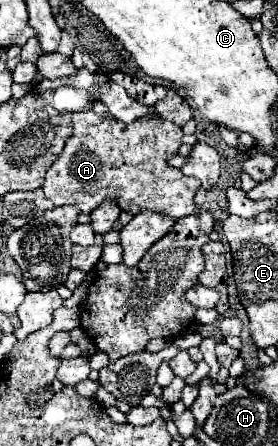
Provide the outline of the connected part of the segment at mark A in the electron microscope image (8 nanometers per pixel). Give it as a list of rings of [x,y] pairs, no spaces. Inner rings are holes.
[[[92,110],[76,112],[72,116],[72,126],[74,134],[48,168],[42,188],[55,207],[74,206],[90,214],[102,202],[118,198],[120,208],[134,216],[152,210],[178,220],[194,212],[194,194],[200,188],[200,180],[186,178],[180,168],[168,164],[182,146],[180,126],[164,122],[158,116],[144,116],[124,124],[110,114],[96,114]],[[70,194],[78,194],[78,198],[70,198]]]

